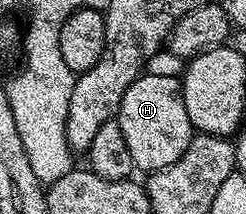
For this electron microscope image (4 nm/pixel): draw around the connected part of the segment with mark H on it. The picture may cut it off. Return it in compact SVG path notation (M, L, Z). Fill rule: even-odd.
M141 74L123 93L123 101L115 116L119 129L127 141L131 161L138 172L152 173L175 165L195 134L183 105L181 81L178 77L155 77Z

